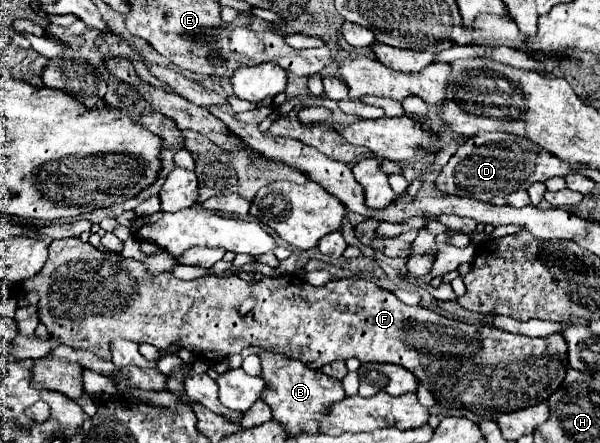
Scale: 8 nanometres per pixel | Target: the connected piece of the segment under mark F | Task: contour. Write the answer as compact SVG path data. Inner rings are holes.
M78 237L52 241L48 251L54 253L50 253L42 271L20 285L18 305L36 305L40 323L46 325L54 339L60 339L60 343L76 349L94 351L102 359L110 359L110 341L122 337L134 343L150 343L158 349L166 349L170 343L178 341L208 361L226 359L234 353L240 353L244 347L254 345L288 355L290 359L298 359L312 369L322 369L326 363L338 359L346 361L352 357L360 363L396 363L412 371L442 407L468 409L478 415L512 413L546 401L556 391L556 387L560 387L568 367L568 351L560 333L532 339L488 325L470 325L446 319L426 307L404 305L390 291L384 291L364 279L332 279L322 287L306 283L300 275L264 277L258 283L242 281L236 275L206 275L200 279L182 281L172 273L162 273L150 279L140 261L94 249L90 243L82 243ZM246 297L252 297L256 307L242 317L238 313L238 305Z

